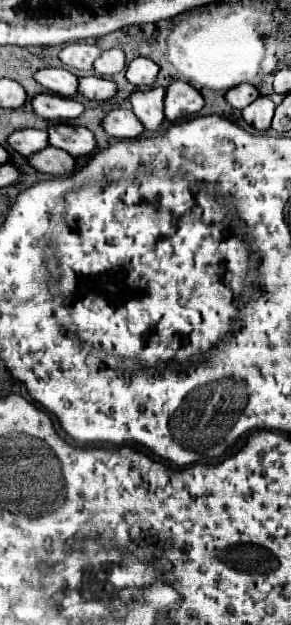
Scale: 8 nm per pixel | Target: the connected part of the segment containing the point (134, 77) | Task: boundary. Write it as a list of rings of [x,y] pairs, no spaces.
[[[137,57],[137,59],[133,59],[133,61],[127,65],[125,77],[127,77],[129,83],[133,83],[133,85],[139,87],[139,85],[149,85],[149,83],[153,83],[155,77],[157,77],[157,73],[159,73],[159,67],[157,67],[151,59],[147,59],[147,57]]]

